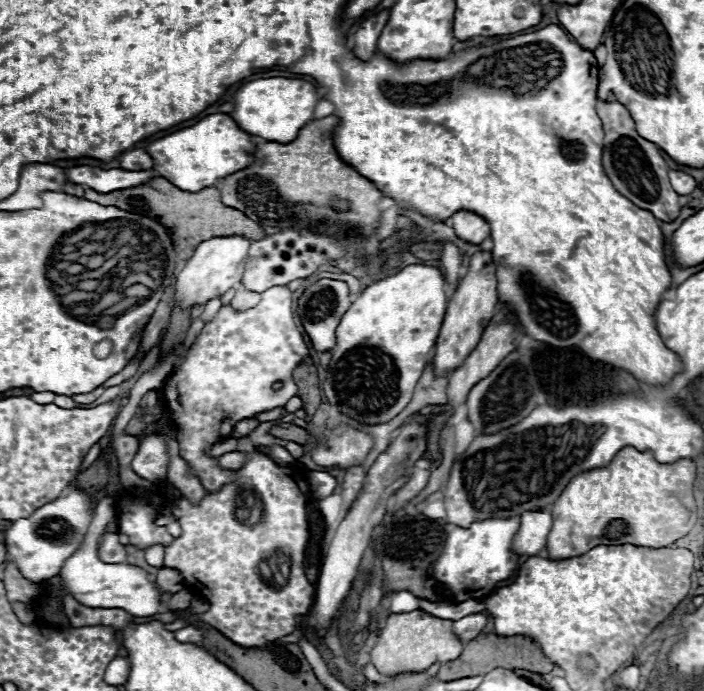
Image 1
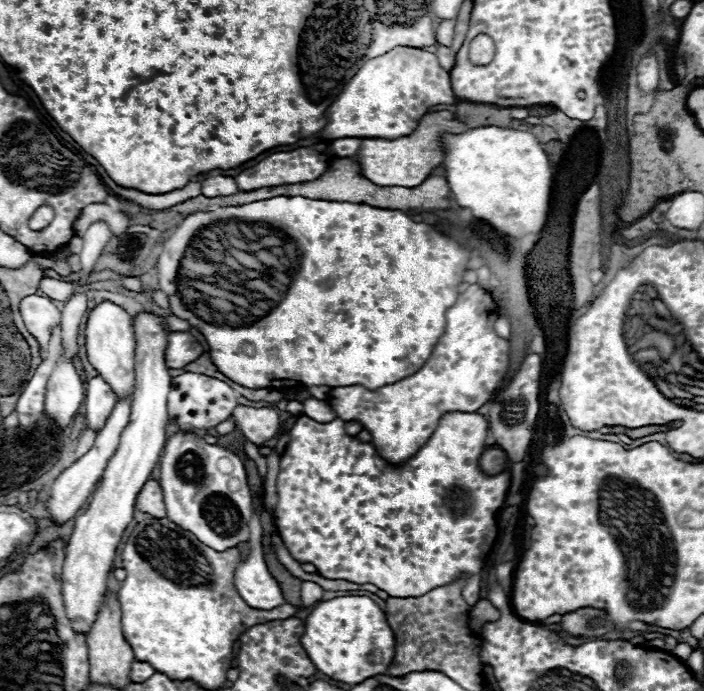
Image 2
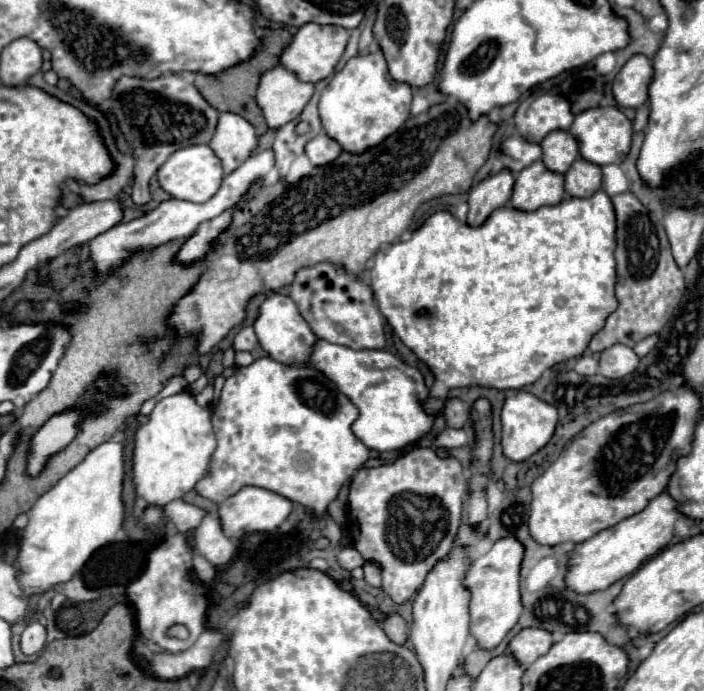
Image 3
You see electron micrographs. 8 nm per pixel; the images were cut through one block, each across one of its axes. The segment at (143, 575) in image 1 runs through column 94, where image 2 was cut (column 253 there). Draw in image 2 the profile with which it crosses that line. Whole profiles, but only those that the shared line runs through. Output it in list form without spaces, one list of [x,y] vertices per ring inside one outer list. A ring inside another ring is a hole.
[[[254,510],[250,526],[250,556],[238,564],[234,586],[242,600],[258,610],[272,610],[276,606],[284,604],[284,594],[278,586],[278,582],[272,578],[272,574],[266,568],[264,554],[262,554],[262,526],[260,526],[260,512]]]

